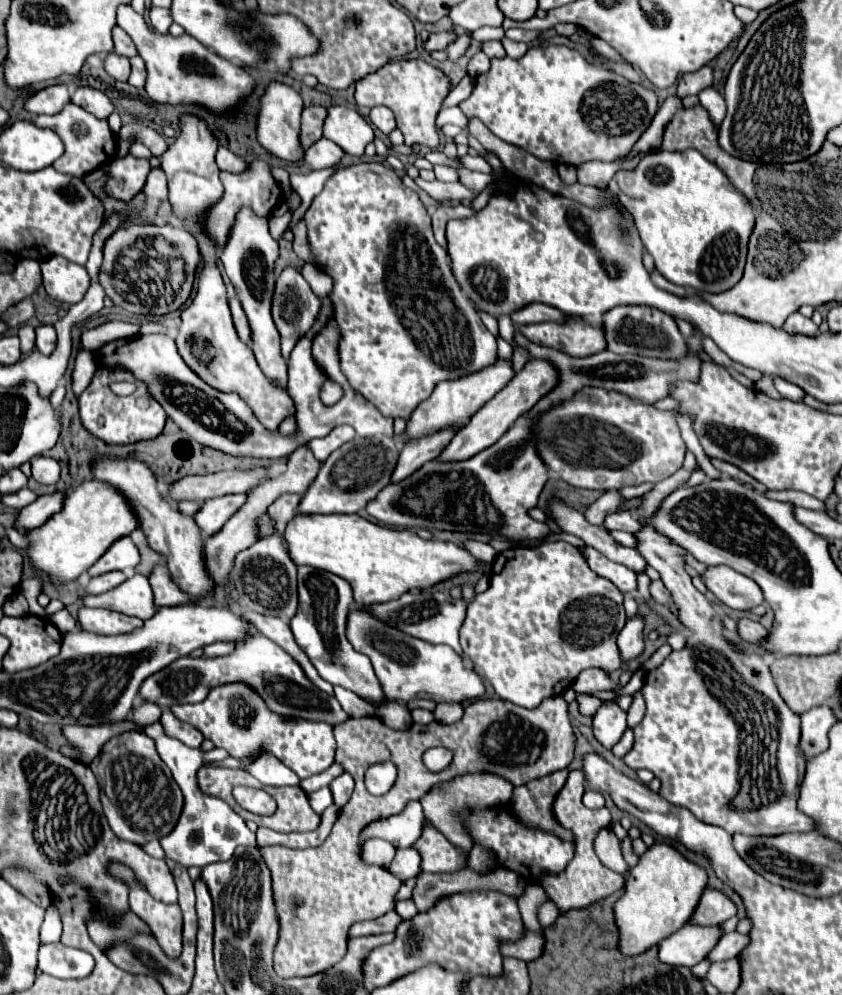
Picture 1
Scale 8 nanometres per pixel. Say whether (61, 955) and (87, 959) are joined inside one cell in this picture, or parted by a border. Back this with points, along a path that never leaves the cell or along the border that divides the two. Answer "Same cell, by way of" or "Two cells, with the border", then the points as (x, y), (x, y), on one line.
Same cell, by way of (64, 949)

